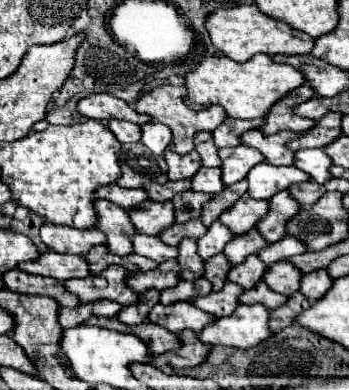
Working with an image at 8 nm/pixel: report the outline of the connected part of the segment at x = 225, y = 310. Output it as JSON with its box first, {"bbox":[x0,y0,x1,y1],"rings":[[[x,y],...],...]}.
{"bbox":[194,282,244,318],"rings":[[[226,282],[224,288],[220,292],[212,292],[208,296],[200,296],[194,300],[194,306],[198,306],[200,310],[206,310],[210,314],[216,314],[218,318],[222,316],[230,316],[236,306],[240,304],[240,294],[244,292],[242,286],[234,284],[234,282]]]}

